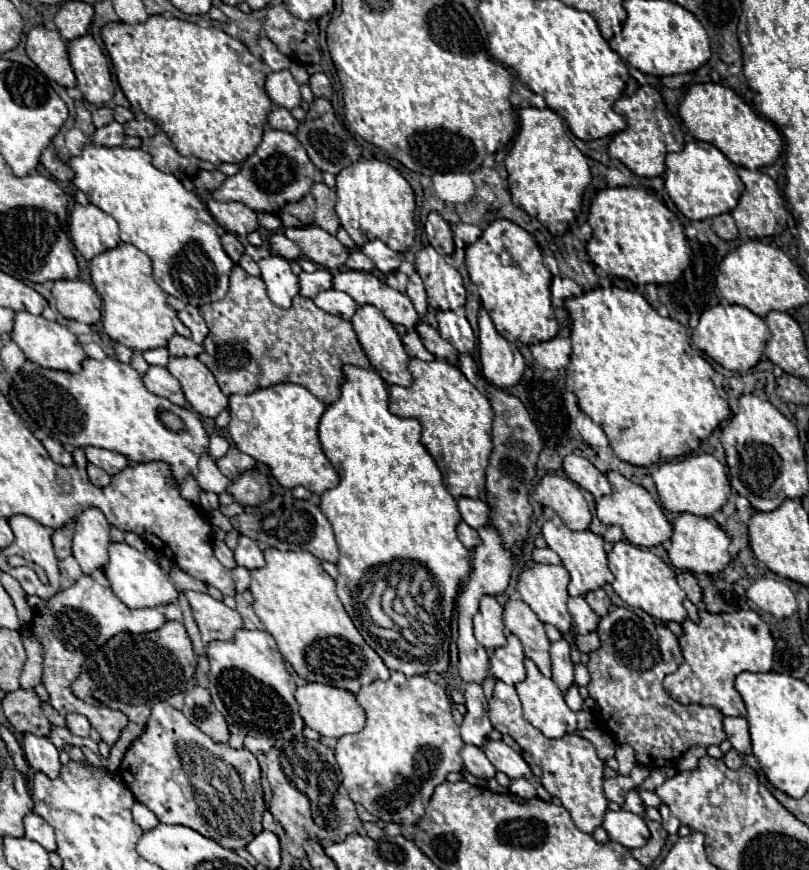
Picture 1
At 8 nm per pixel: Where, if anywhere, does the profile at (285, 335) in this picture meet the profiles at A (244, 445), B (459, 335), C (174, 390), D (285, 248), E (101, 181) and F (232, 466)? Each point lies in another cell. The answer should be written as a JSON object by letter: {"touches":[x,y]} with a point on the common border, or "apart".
{"A":{"touches":[284,382]},"B":"apart","C":"apart","D":"apart","E":{"touches":[226,291]},"F":"apart"}

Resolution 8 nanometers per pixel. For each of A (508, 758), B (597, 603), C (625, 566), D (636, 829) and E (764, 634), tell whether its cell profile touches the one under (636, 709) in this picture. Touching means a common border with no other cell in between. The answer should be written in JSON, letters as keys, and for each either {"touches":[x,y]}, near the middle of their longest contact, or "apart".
{"A":"apart","B":{"touches":[607,612]},"C":{"touches":[656,619]},"D":"apart","E":{"touches":[677,700]}}

